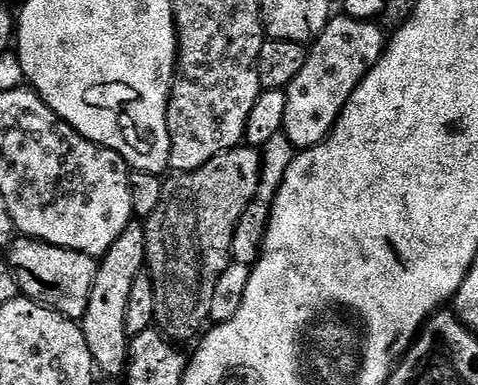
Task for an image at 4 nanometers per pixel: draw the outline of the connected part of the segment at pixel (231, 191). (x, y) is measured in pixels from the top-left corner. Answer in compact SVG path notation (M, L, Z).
M250 147L230 149L209 159L205 167L197 167L197 171L168 176L163 182L161 203L157 203L157 211L153 211L153 215L145 218L147 231L145 269L151 274L153 283L157 328L168 341L184 343L183 341L189 340L190 337L198 338L201 330L208 324L211 315L209 307L213 300L213 291L217 287L217 279L221 279L221 271L225 271L225 267L232 264L231 248L233 231L237 231L237 219L241 219L245 207L249 207L255 200L257 183L261 175L259 155L260 150Z

